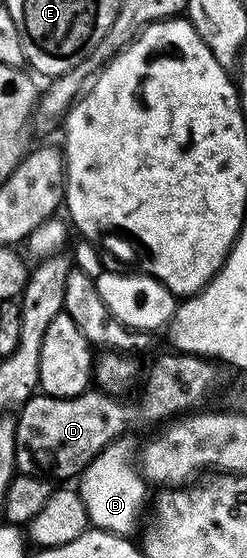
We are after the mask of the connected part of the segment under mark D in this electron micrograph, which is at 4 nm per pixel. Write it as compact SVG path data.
M167 351L167 352L168 353L162 354L161 357L158 358L157 361L154 362L153 365L149 367L148 378L146 378L145 381L144 381L144 390L141 391L140 398L138 398L137 401L124 401L124 400L128 400L128 399L121 399L119 396L116 396L116 395L113 395L113 394L110 394L110 393L105 393L105 392L101 391L99 388L96 388L96 387L89 388L87 393L79 393L78 395L74 395L73 397L51 397L51 395L49 395L49 393L41 393L41 392L37 392L35 395L29 397L28 400L25 401L24 404L20 406L20 408L18 410L18 416L16 417L16 467L17 467L17 470L19 470L19 472L21 474L23 474L23 476L26 476L26 477L43 477L45 479L51 479L53 482L56 482L56 483L71 482L71 481L68 481L68 480L71 479L71 477L72 477L72 480L79 478L80 474L84 472L84 468L86 468L86 466L89 463L91 463L91 461L93 461L98 456L98 454L100 454L100 452L102 452L102 450L104 448L106 448L109 444L111 444L117 438L123 438L125 435L131 434L132 433L132 432L130 432L131 429L140 429L140 428L143 427L143 425L156 425L156 424L159 423L159 421L164 421L164 420L165 420L164 422L167 422L169 419L175 418L177 415L185 414L187 411L192 411L192 410L195 410L197 407L200 407L200 406L195 407L195 405L202 404L203 401L206 400L207 397L210 396L211 393L215 391L216 384L218 384L219 381L220 381L221 366L219 364L217 364L217 362L215 360L209 359L207 357L196 357L192 353L182 353L182 352L179 352L179 351Z

